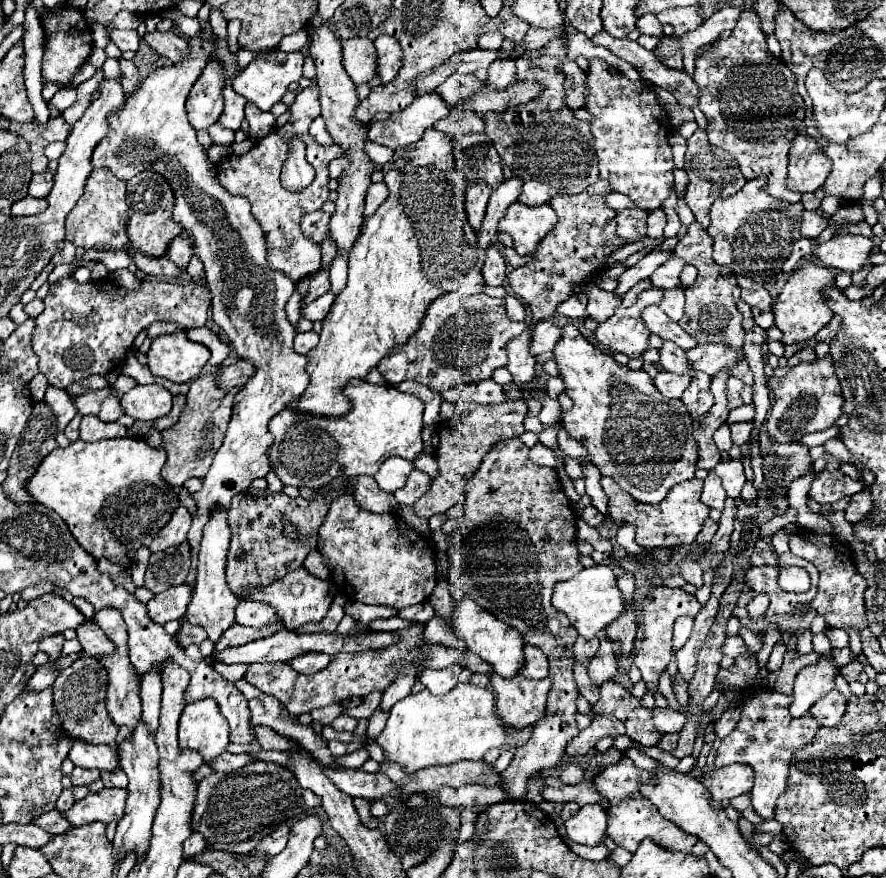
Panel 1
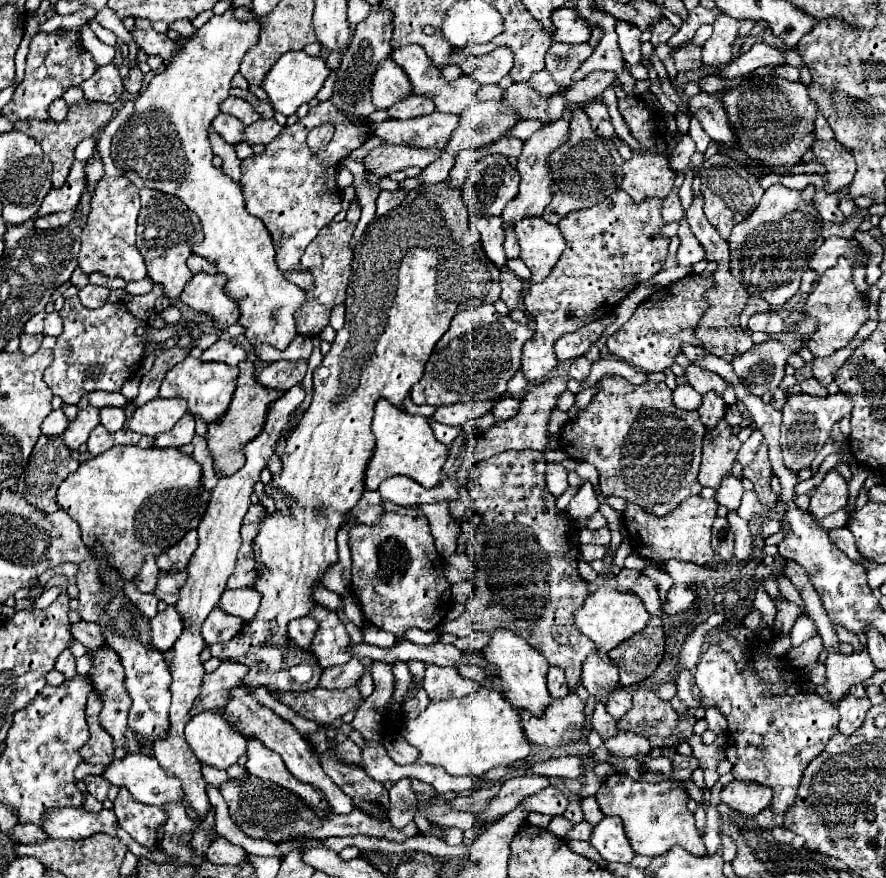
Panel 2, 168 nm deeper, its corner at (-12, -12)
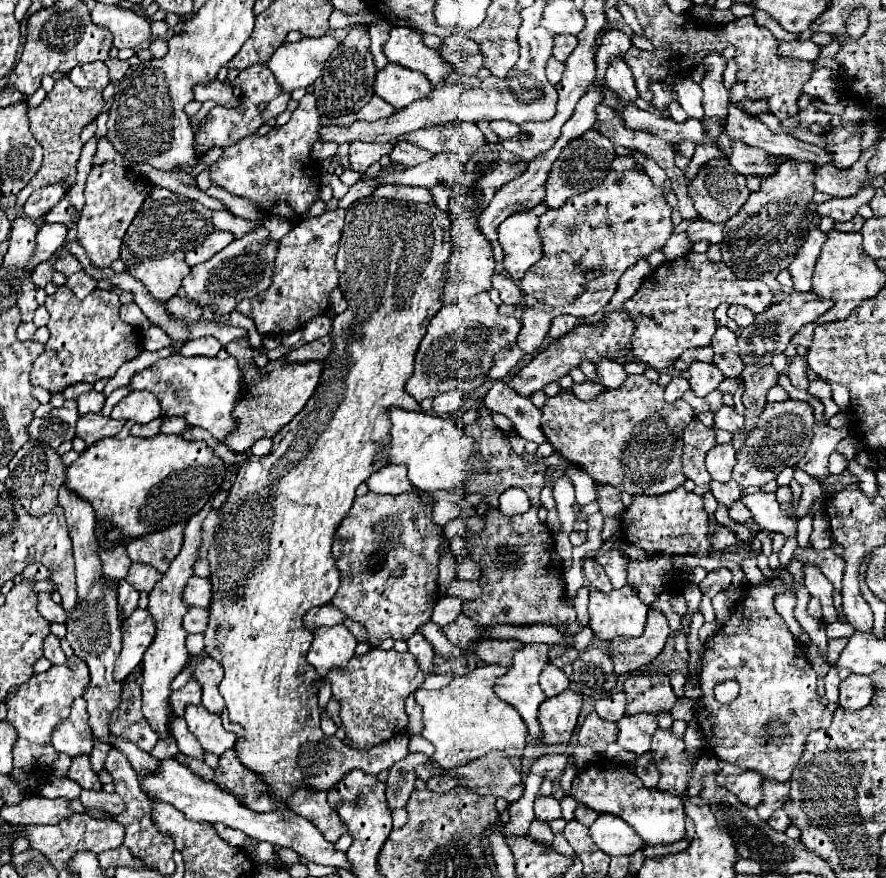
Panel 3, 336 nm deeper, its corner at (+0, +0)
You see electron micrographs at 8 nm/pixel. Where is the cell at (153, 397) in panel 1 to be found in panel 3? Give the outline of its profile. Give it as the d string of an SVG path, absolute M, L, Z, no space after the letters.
M148 390L130 392L112 410L112 416L116 420L124 418L124 420L132 420L136 424L146 424L146 422L150 422L154 418L160 418L162 414L164 412L162 412L162 408L158 404L158 398Z

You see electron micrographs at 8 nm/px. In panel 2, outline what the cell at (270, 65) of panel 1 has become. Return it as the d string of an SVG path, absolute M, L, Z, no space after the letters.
M288 52L278 58L278 62L266 72L262 80L262 90L268 94L266 102L272 104L272 108L284 116L292 116L302 104L310 102L318 90L322 88L324 80L328 78L330 70L326 68L322 58L312 58L306 52Z

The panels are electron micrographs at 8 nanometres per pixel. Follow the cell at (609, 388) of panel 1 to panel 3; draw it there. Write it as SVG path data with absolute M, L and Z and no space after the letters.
M644 374L642 376L628 376L620 388L612 388L590 402L580 402L572 392L560 392L554 398L548 398L546 404L540 408L542 420L540 428L546 436L546 442L562 454L562 458L582 470L586 470L592 480L612 484L620 488L620 492L630 494L644 494L644 496L658 496L666 494L684 484L686 476L682 474L682 444L680 436L694 420L694 412L684 400L676 400L676 404L668 404L664 400L664 388L660 384L650 382Z

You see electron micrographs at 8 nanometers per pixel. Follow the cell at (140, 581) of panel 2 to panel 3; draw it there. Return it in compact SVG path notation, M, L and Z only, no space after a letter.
M98 548L98 556L102 560L102 576L108 580L122 580L130 568L130 562L126 558L126 548L112 548L112 550L104 550Z

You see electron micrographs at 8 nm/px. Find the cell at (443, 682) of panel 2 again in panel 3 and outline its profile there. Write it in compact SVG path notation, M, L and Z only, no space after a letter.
M416 632L412 638L406 640L406 644L408 644L408 652L416 656L420 668L424 668L426 672L430 672L430 670L432 670L432 660L434 660L434 648L432 648L432 644L424 638L424 634Z

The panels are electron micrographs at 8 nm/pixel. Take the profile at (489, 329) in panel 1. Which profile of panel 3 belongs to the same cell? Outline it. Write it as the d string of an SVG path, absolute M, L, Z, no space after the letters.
M486 292L480 296L472 296L466 302L452 304L452 308L442 308L428 324L428 332L420 342L418 354L416 354L416 368L412 378L406 382L406 392L416 400L422 402L424 398L436 398L438 394L450 392L450 390L476 390L486 384L488 370L492 368L492 356L504 348L504 344L512 344L520 332L522 324L514 316L502 316L498 312L498 306L488 298Z

